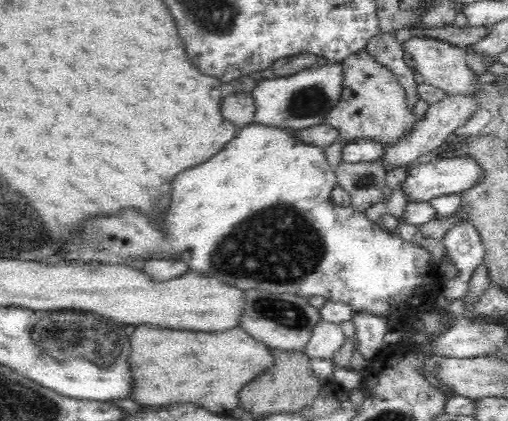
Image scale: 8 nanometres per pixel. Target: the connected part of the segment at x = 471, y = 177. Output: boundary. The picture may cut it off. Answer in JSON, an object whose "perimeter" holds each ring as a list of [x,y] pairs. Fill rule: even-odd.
{"perimeter":[[[472,157],[425,159],[408,166],[406,178],[400,183],[400,188],[407,197],[408,202],[424,202],[444,194],[459,194],[472,188],[484,176],[478,161]]]}

